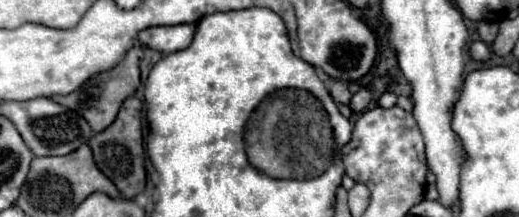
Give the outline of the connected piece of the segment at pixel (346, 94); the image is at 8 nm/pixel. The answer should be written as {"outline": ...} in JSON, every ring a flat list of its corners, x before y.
{"outline":[[336,80,336,88,332,88,330,94,336,102,342,102,342,104,348,104,352,98,352,92,348,90,348,86,344,82,338,82,338,80]]}

